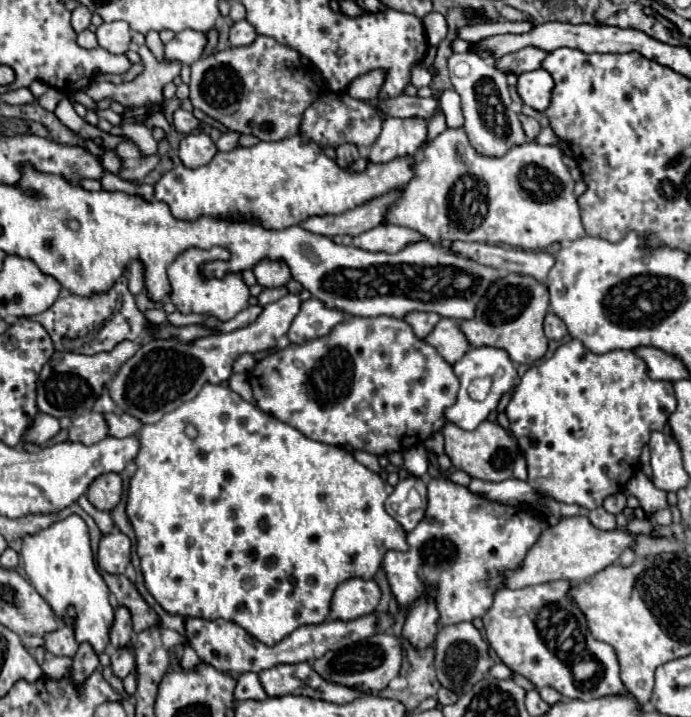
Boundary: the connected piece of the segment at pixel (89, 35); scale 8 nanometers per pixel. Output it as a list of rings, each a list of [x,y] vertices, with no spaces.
[[[83,30],[83,32],[77,34],[77,44],[81,48],[95,48],[97,46],[97,38],[95,38],[95,34],[91,30]]]

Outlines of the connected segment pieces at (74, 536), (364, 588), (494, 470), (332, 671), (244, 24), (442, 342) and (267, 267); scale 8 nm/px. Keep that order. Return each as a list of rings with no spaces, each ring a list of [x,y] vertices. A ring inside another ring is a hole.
[[[73,514],[35,536],[23,538],[21,558],[31,584],[45,598],[61,622],[69,622],[67,608],[75,610],[75,640],[79,644],[89,642],[95,654],[103,654],[109,646],[109,632],[115,622],[115,610],[109,602],[107,584],[95,568],[85,522]]]
[[[351,578],[337,586],[331,600],[329,618],[349,622],[349,620],[355,620],[357,616],[371,614],[375,612],[379,598],[381,598],[381,592],[375,580]]]
[[[485,420],[471,432],[461,430],[459,426],[447,422],[441,434],[445,438],[445,454],[451,458],[453,466],[467,472],[471,478],[503,482],[513,476],[513,462],[519,454],[519,448],[517,448],[517,442],[497,422]]]
[[[375,634],[369,636],[357,644],[345,646],[341,650],[331,650],[327,654],[323,654],[319,660],[315,660],[311,664],[311,668],[327,682],[333,684],[341,684],[347,688],[355,688],[359,692],[381,692],[383,688],[387,688],[389,680],[393,680],[399,674],[401,668],[401,644],[395,636],[387,636],[387,634]]]
[[[239,20],[231,26],[231,32],[229,32],[229,42],[231,46],[245,46],[245,44],[251,44],[255,40],[255,30],[251,28],[251,24],[247,20]]]
[[[441,318],[425,342],[429,342],[449,364],[459,362],[459,358],[463,358],[463,354],[471,348],[467,336],[459,328],[459,320],[451,318]]]
[[[263,260],[253,268],[253,272],[255,272],[257,284],[263,288],[281,288],[281,286],[287,286],[291,280],[291,272],[283,262]]]

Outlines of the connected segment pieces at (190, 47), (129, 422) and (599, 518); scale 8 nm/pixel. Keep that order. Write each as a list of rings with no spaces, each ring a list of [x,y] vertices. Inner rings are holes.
[[[183,30],[169,44],[165,44],[165,62],[193,64],[195,60],[201,58],[205,42],[207,38],[203,32]]]
[[[105,414],[105,422],[109,426],[109,436],[115,438],[125,438],[135,434],[135,430],[141,426],[137,418],[131,418],[129,414]]]
[[[595,508],[595,510],[589,510],[587,512],[587,518],[589,522],[599,528],[599,530],[615,530],[617,524],[615,524],[615,516],[605,512],[605,508]]]

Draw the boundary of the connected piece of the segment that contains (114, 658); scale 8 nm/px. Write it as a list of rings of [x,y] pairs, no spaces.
[[[111,648],[109,650],[109,658],[111,658],[111,668],[113,668],[113,674],[117,676],[117,678],[125,678],[129,672],[131,672],[131,668],[133,668],[133,656],[131,656],[131,648],[123,648],[123,650],[115,650],[115,648]]]

